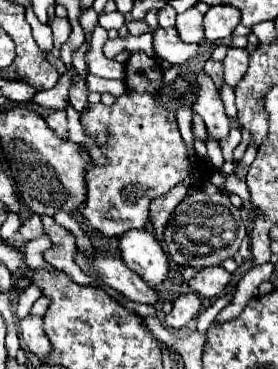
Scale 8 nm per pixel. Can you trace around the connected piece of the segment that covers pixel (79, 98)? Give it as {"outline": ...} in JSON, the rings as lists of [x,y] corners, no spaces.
{"outline":[[[87,71],[81,73],[81,75],[77,75],[75,85],[71,85],[71,89],[69,89],[69,103],[73,105],[73,109],[77,113],[83,113],[83,111],[89,109],[89,101],[87,101],[89,89],[87,89],[85,79],[87,79]]]}

